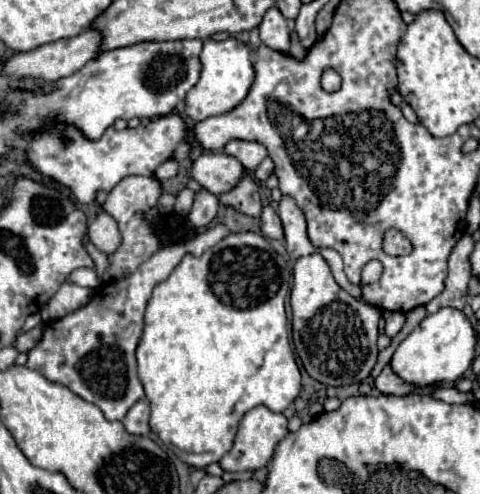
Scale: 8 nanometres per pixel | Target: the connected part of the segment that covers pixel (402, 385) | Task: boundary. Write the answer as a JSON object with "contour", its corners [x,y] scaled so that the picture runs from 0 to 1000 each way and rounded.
{"contour":[[[806,739],[794,759],[781,767],[781,787],[794,791],[798,800],[848,800],[860,791],[873,791],[869,779],[856,779],[848,771],[840,771],[819,747],[815,739]]]}

